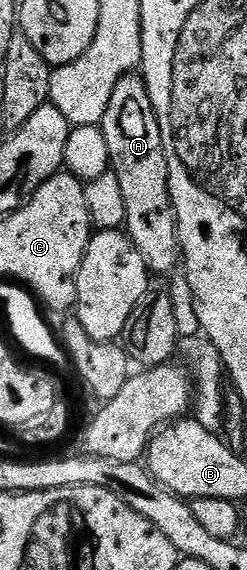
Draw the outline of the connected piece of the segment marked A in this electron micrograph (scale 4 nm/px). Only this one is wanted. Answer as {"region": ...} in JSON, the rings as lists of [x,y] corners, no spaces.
{"region":[[[129,75],[120,80],[118,87],[114,87],[114,95],[110,95],[106,115],[99,126],[110,147],[110,172],[118,175],[118,184],[122,186],[122,200],[126,203],[124,225],[128,238],[134,247],[138,247],[153,274],[168,273],[182,257],[180,236],[176,233],[176,213],[172,210],[162,131],[143,76]]]}

